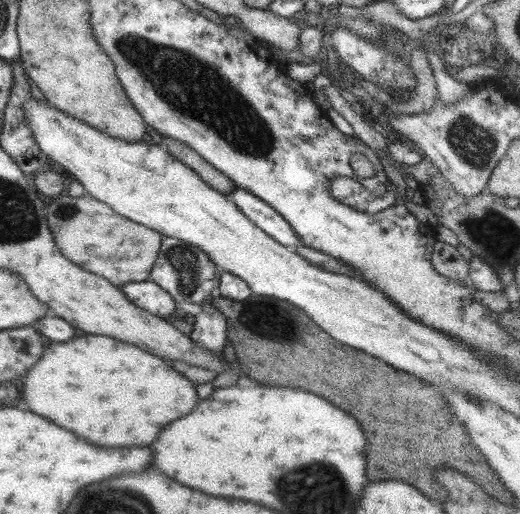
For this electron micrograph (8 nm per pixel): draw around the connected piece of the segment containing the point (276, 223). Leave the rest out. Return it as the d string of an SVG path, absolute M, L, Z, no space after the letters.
M236 188L228 196L229 200L249 219L259 230L268 234L275 242L281 246L293 249L301 244L295 231L285 219L275 212L266 202L253 196L250 192L241 188Z

